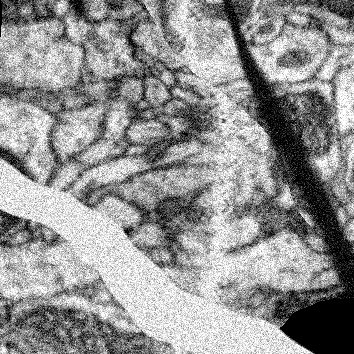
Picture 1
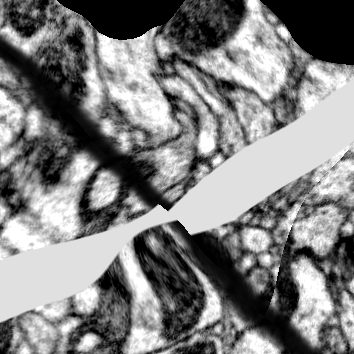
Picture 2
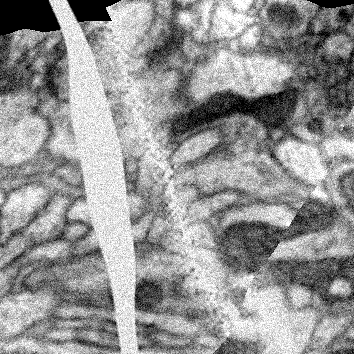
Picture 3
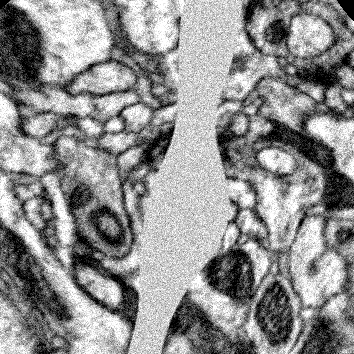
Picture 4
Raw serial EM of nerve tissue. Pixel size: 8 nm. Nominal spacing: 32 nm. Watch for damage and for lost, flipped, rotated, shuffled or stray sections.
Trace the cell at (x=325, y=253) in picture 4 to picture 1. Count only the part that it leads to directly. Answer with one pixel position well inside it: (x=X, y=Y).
(x=294, y=57)

